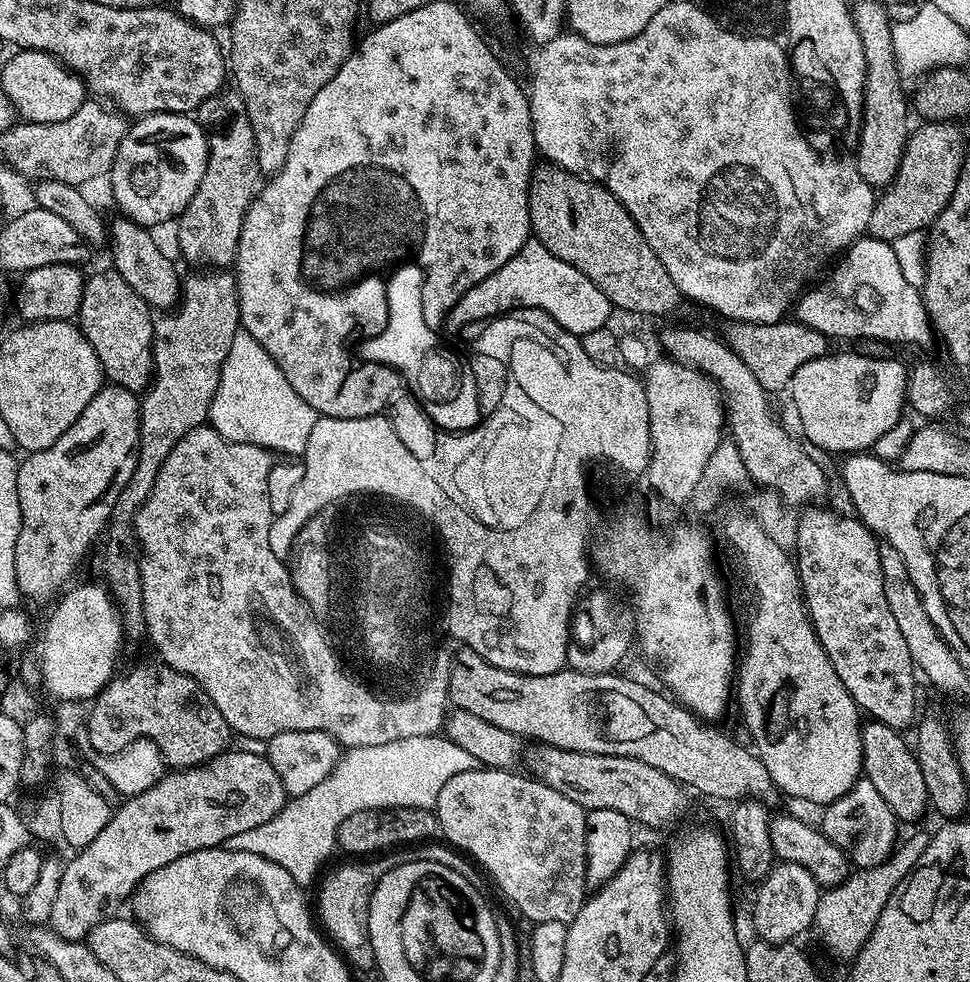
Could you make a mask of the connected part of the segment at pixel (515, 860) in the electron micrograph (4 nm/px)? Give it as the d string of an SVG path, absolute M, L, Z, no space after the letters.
M481 766L474 770L466 770L462 774L454 774L454 778L450 778L450 782L446 782L446 786L442 786L442 794L438 794L438 802L434 809L439 831L442 836L444 832L445 837L443 836L443 839L451 847L467 854L483 871L485 868L492 875L493 882L504 891L505 898L512 900L513 906L526 919L532 920L531 922L536 924L562 922L569 925L578 914L578 910L582 910L586 899L586 862L588 861L586 858L586 834L588 833L586 818L588 817L588 812L582 806L578 806L578 802L570 802L570 798L566 798L566 794L558 794L558 790L550 790L550 786L546 786L531 775L519 776L518 773L519 771L516 770Z

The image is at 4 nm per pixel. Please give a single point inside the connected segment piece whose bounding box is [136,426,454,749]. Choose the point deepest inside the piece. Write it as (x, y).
(217, 605)

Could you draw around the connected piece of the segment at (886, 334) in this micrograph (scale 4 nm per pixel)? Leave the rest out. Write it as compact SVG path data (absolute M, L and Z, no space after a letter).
M865 235L846 249L839 257L838 263L840 265L833 270L829 280L822 281L817 288L809 287L795 301L795 319L799 323L818 330L833 341L860 340L863 336L869 336L872 340L889 340L892 344L928 344L934 340L932 322L928 318L921 289L910 286L910 282L906 282L889 241L876 240L872 236Z

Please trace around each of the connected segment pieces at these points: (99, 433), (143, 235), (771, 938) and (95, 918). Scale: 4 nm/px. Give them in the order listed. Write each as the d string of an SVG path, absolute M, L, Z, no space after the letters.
M109 383L101 388L98 394L94 394L94 398L90 398L90 406L86 406L86 410L82 410L82 414L78 414L78 422L74 422L74 426L70 426L70 430L66 430L66 434L62 434L62 438L58 438L58 442L54 442L54 446L50 446L46 450L38 450L30 452L19 461L20 469L18 470L18 502L20 503L20 533L18 534L18 542L14 546L14 570L16 571L16 581L20 587L20 595L25 601L33 600L36 604L51 605L65 591L68 579L76 572L76 567L80 564L80 559L87 554L92 548L92 543L101 539L102 533L108 527L108 519L112 517L114 510L114 502L118 502L118 494L122 494L122 486L126 486L126 481L130 478L130 474L134 474L134 466L136 465L136 455L138 454L138 438L140 437L140 400L137 393L126 390L122 386Z
M117 215L117 220L107 225L106 236L112 240L111 267L126 283L132 287L134 294L141 296L153 310L171 310L180 303L182 272L176 269L177 261L166 257L157 249L149 229L143 224L129 220L127 216Z
M777 863L772 871L768 873L765 880L759 881L756 892L756 901L752 904L752 924L756 927L755 935L767 944L787 944L795 941L804 931L813 927L815 910L818 907L819 898L822 893L822 885L815 880L803 866L797 864Z
M229 750L196 768L165 771L162 779L150 786L150 790L127 797L124 805L113 811L98 836L85 848L79 849L72 861L64 864L50 926L62 938L87 941L94 926L113 919L123 904L125 907L136 887L154 870L174 862L174 858L227 845L234 834L242 834L245 830L254 830L254 826L262 826L262 822L270 822L270 818L274 818L274 814L278 814L289 799L288 792L282 786L282 778L278 778L267 756Z

